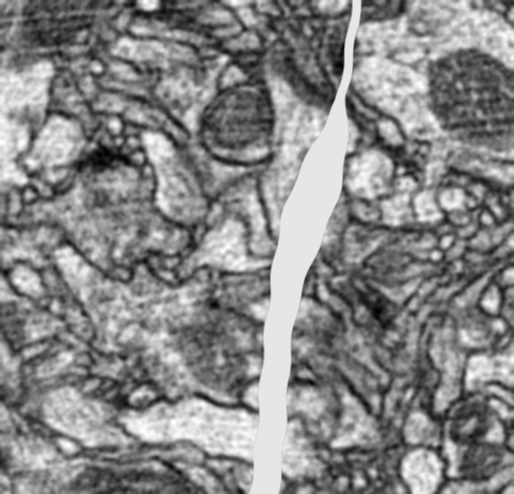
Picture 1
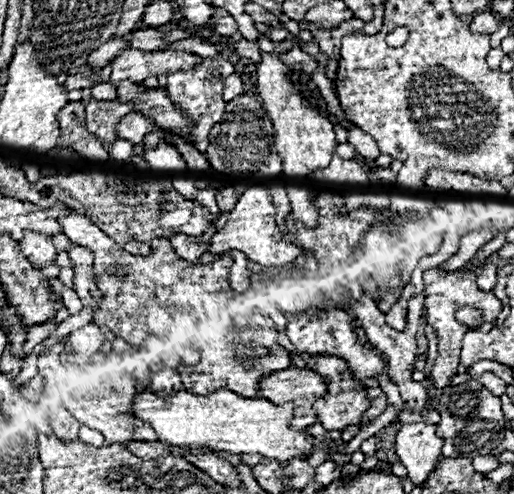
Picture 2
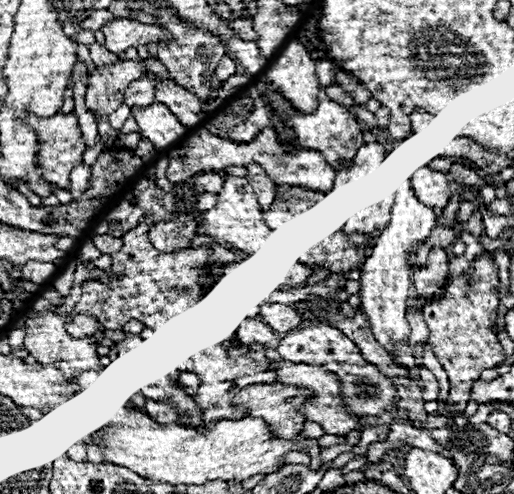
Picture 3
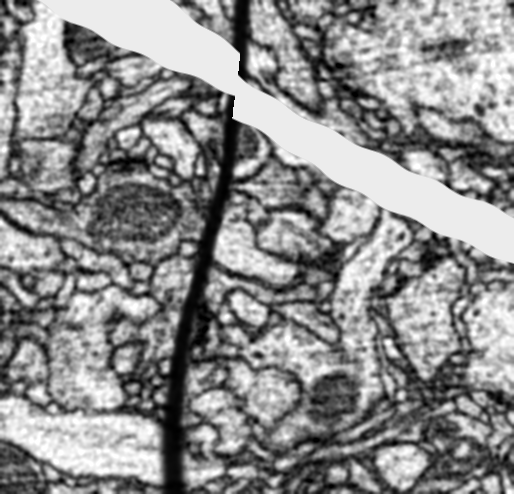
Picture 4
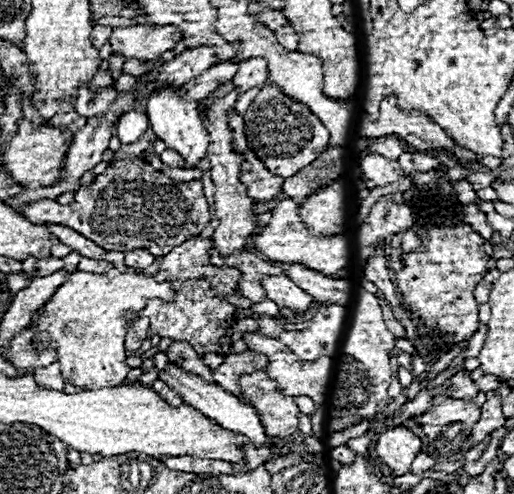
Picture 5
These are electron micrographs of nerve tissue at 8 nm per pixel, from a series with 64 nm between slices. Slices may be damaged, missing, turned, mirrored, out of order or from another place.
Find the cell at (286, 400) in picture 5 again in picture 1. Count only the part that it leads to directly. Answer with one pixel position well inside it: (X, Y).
(316, 407)

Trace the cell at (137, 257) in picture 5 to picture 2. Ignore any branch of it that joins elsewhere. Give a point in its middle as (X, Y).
(133, 247)

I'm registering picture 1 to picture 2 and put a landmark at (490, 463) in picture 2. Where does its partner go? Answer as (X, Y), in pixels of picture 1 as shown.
(495, 485)

